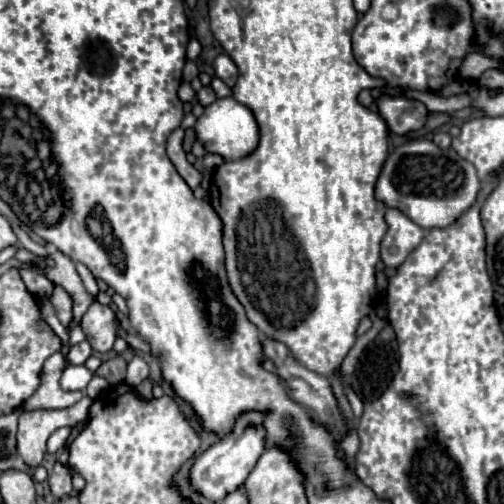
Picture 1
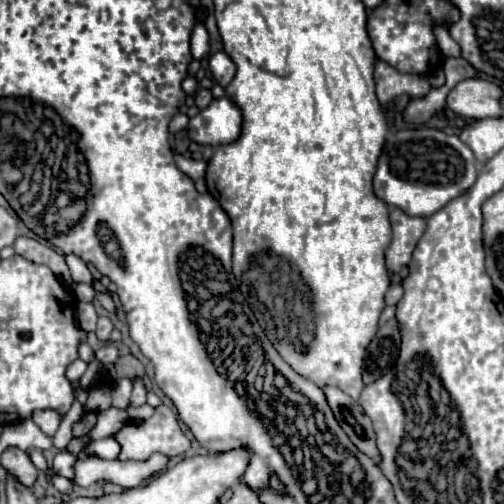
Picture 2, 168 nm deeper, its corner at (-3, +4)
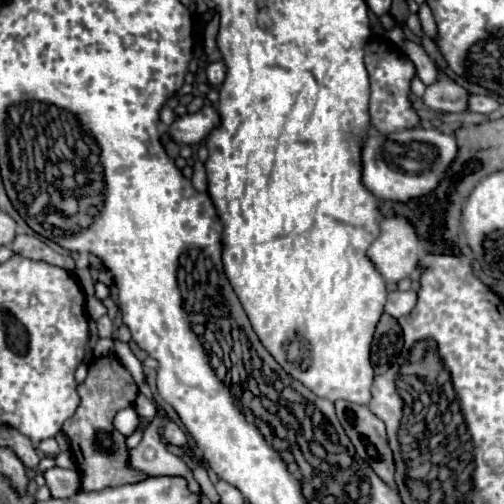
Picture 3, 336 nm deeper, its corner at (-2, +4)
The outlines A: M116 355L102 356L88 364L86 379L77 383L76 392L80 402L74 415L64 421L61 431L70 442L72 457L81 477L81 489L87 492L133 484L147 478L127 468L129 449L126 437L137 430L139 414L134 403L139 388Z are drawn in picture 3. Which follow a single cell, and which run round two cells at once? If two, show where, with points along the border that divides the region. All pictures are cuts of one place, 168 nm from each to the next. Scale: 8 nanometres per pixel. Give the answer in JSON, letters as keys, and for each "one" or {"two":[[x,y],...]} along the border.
{"A":{"two":[[133,406],[123,407],[112,418],[112,425],[126,436]]}}

